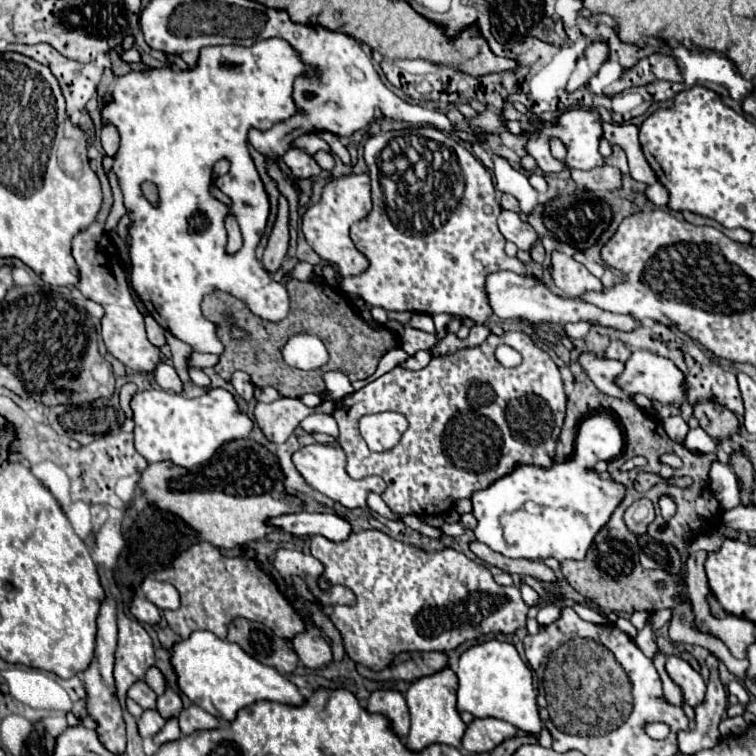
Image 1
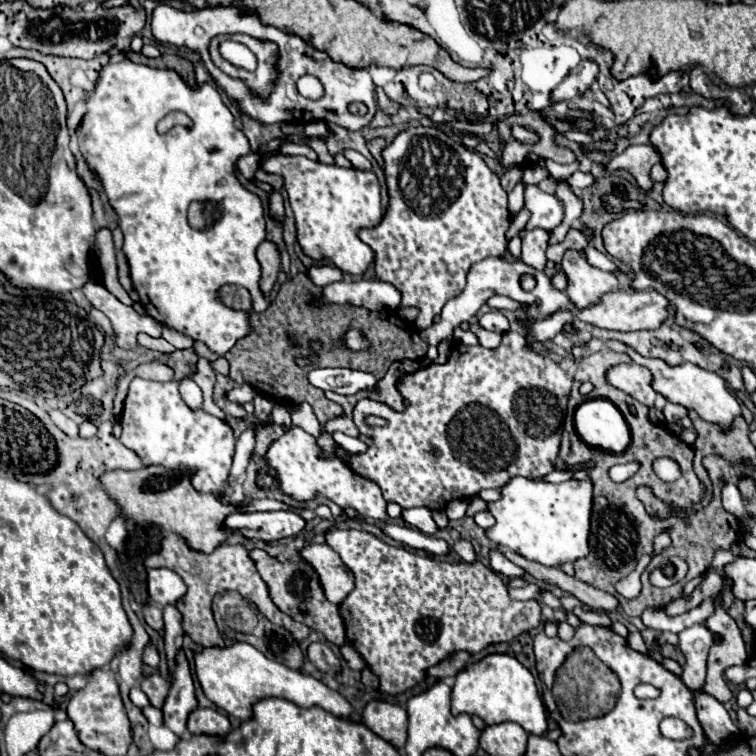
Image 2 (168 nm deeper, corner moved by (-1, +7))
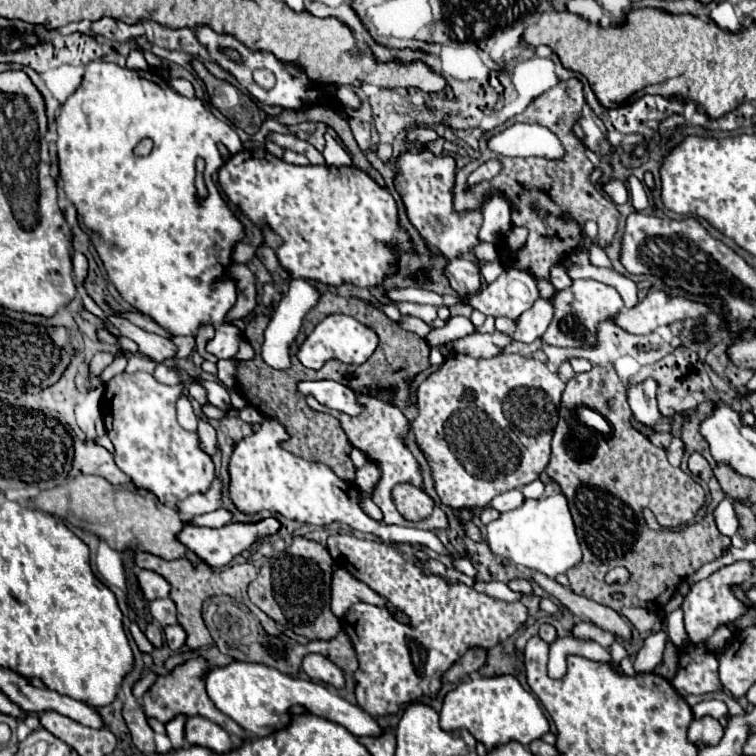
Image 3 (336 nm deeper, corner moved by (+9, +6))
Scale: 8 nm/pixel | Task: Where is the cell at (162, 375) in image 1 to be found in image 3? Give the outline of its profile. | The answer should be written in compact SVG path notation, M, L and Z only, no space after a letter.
M182 395L182 397L178 399L176 407L178 407L178 423L180 423L180 425L182 425L186 431L192 431L192 433L196 433L198 417L194 415L190 401L188 401L188 399Z

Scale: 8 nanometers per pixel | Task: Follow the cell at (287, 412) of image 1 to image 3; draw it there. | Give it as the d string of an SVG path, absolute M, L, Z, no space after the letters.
M220 479L212 483L212 489L204 495L190 495L186 501L180 501L176 505L178 513L182 517L192 517L192 515L204 515L210 511L216 511L220 507Z

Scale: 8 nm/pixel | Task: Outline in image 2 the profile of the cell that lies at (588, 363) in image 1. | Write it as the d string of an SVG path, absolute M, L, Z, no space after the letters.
M634 362L616 364L616 366L612 366L612 368L606 372L606 378L608 378L608 382L610 382L614 388L618 388L618 390L630 394L630 396L636 398L638 402L642 402L642 404L646 404L646 406L652 406L652 404L654 404L656 392L654 392L652 386L650 386L652 376L650 376L648 368L638 366L638 364L634 364Z

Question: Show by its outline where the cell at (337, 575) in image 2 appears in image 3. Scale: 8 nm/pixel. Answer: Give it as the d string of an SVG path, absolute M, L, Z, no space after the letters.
M336 569L334 579L332 579L332 613L338 619L342 619L348 613L348 609L360 601L376 605L376 607L384 607L392 613L392 617L396 621L410 625L410 619L402 611L394 609L382 595L378 595L366 583L362 583L356 577L352 577L350 573L346 573L346 569Z

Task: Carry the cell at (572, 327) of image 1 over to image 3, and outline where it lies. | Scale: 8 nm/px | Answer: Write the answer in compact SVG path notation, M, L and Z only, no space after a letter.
M538 299L530 311L520 315L518 321L510 321L508 317L496 317L496 329L502 333L510 333L516 341L532 343L534 339L540 339L546 327L552 321L554 307L548 299Z

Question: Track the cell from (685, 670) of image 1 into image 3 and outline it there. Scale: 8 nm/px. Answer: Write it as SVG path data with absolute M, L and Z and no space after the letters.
M712 717L694 719L690 723L690 729L688 729L690 741L694 741L694 745L698 745L698 747L718 745L720 739L722 739L722 735L724 735L722 725L716 719L712 719Z

